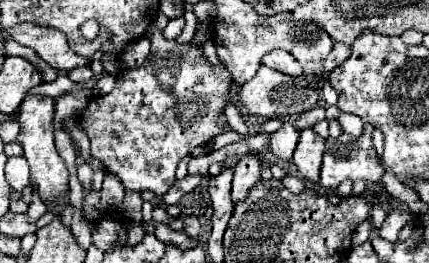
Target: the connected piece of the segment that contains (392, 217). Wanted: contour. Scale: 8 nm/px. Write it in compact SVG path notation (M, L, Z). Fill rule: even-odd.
M394 208L388 212L384 224L380 226L380 236L384 240L390 240L390 242L396 242L398 240L398 234L400 230L410 222L410 210L406 208Z

